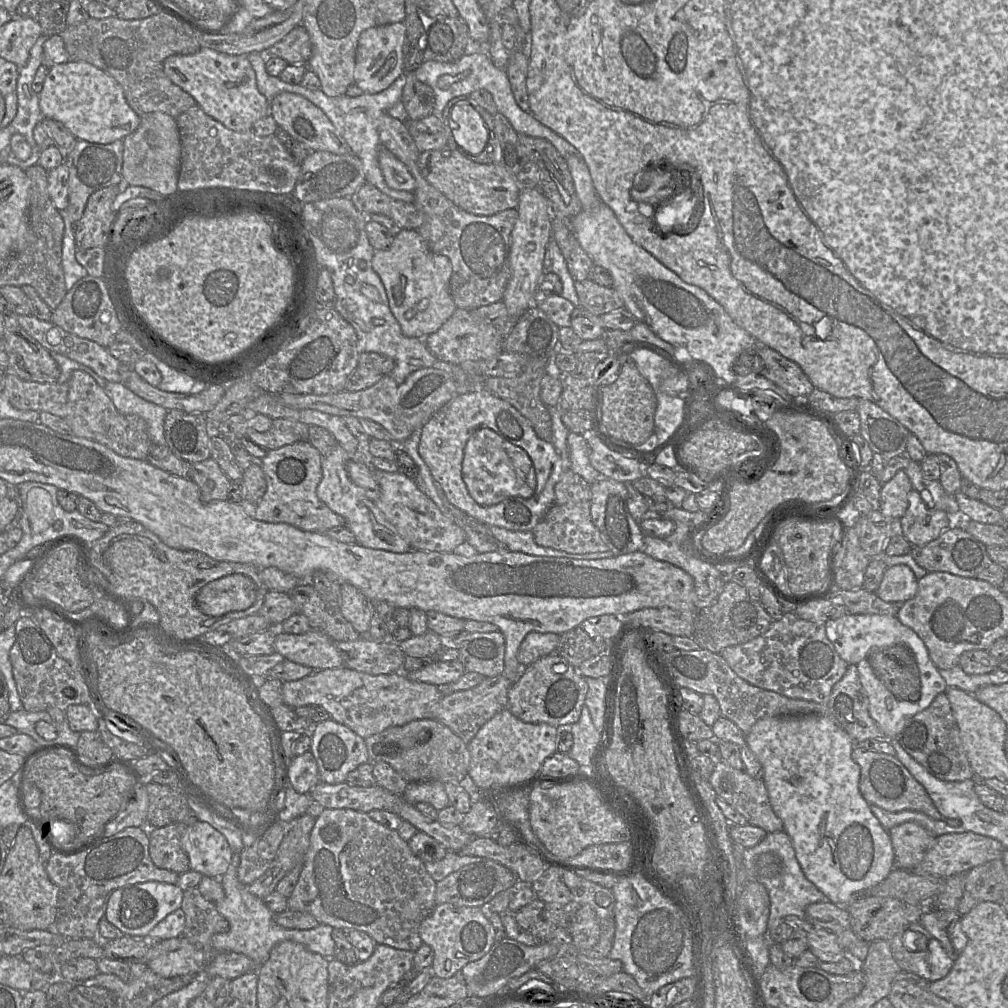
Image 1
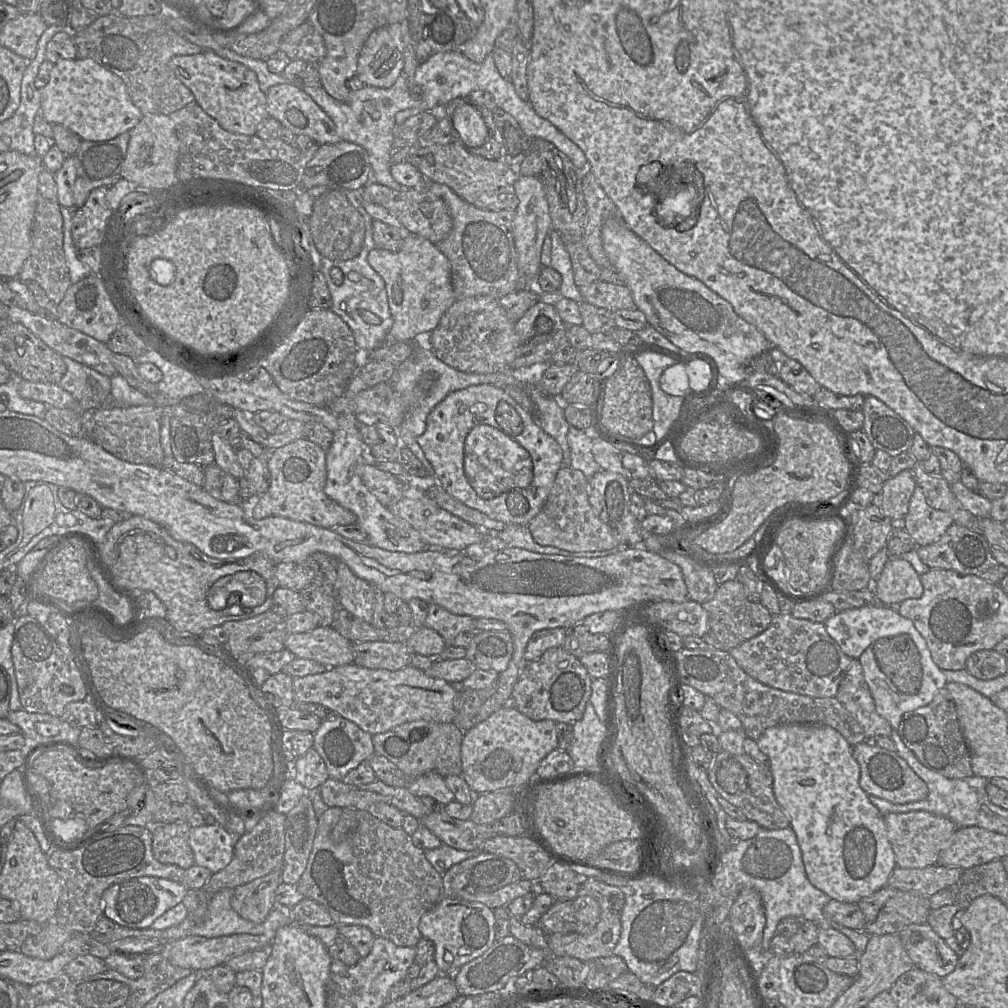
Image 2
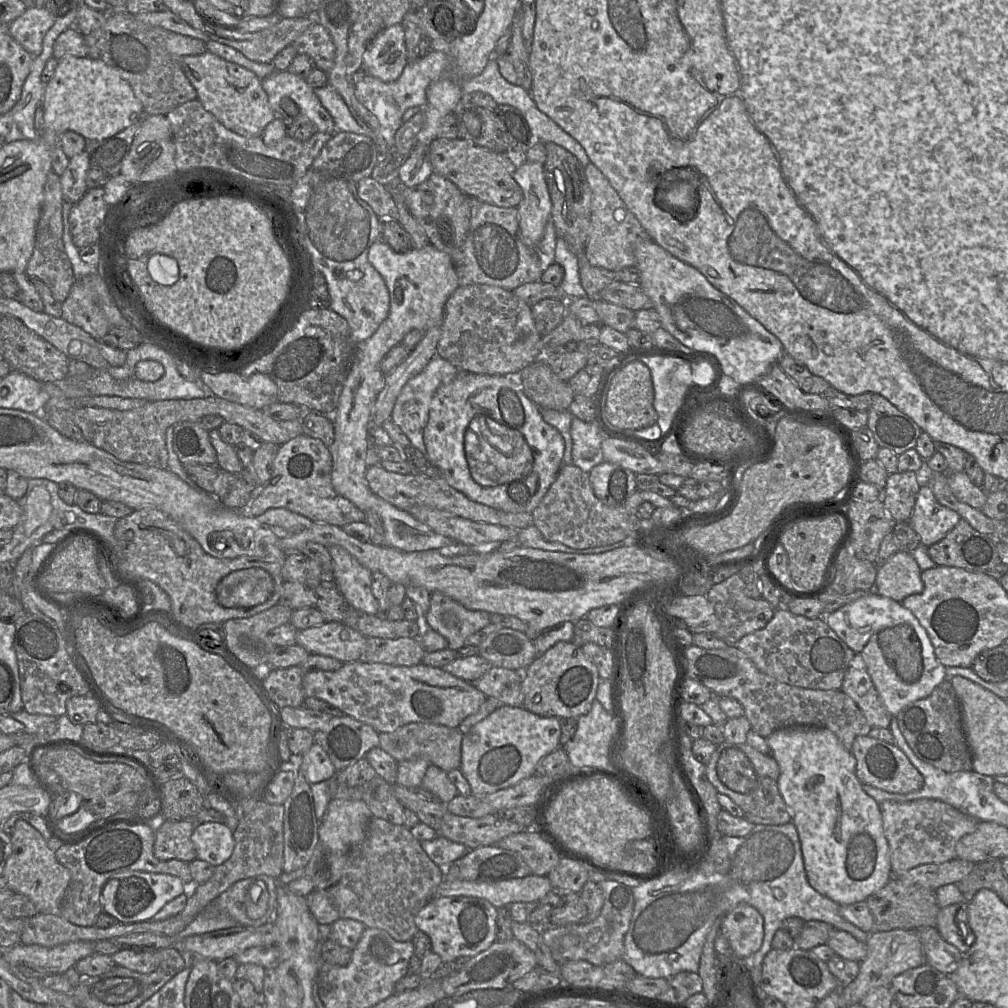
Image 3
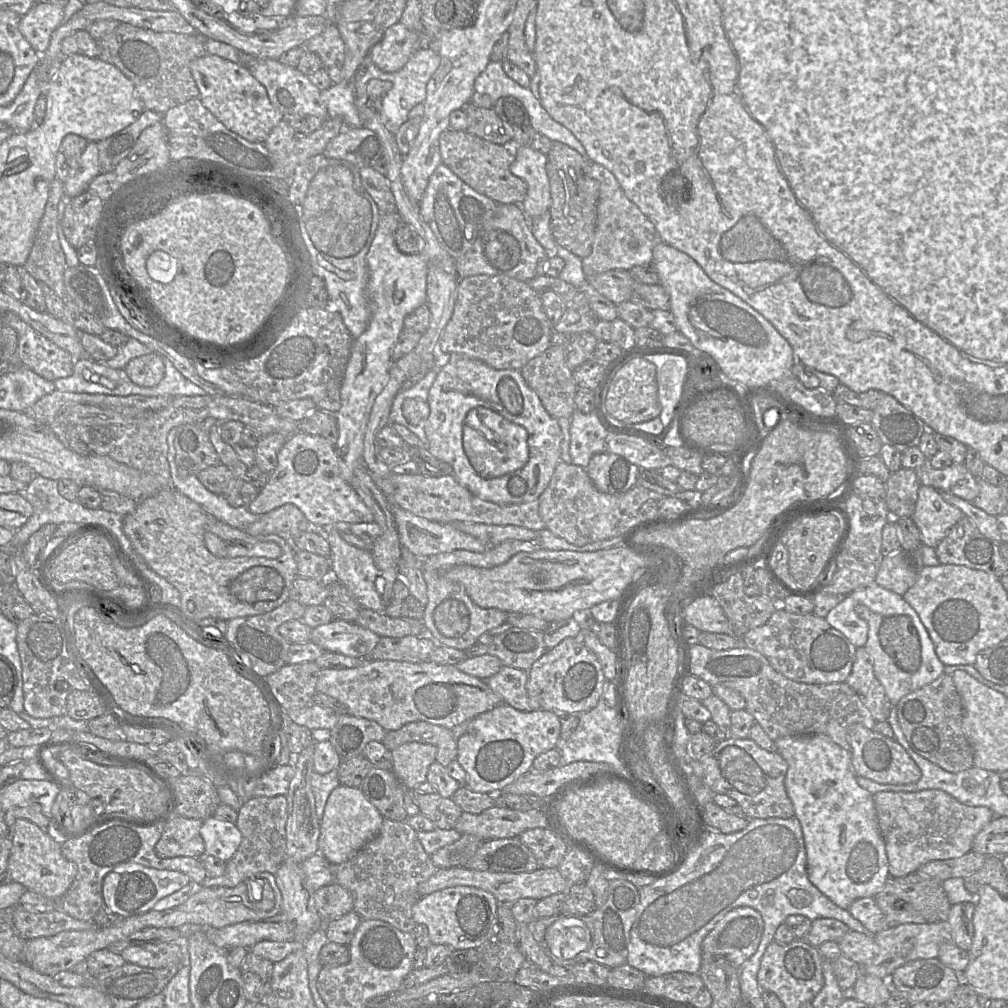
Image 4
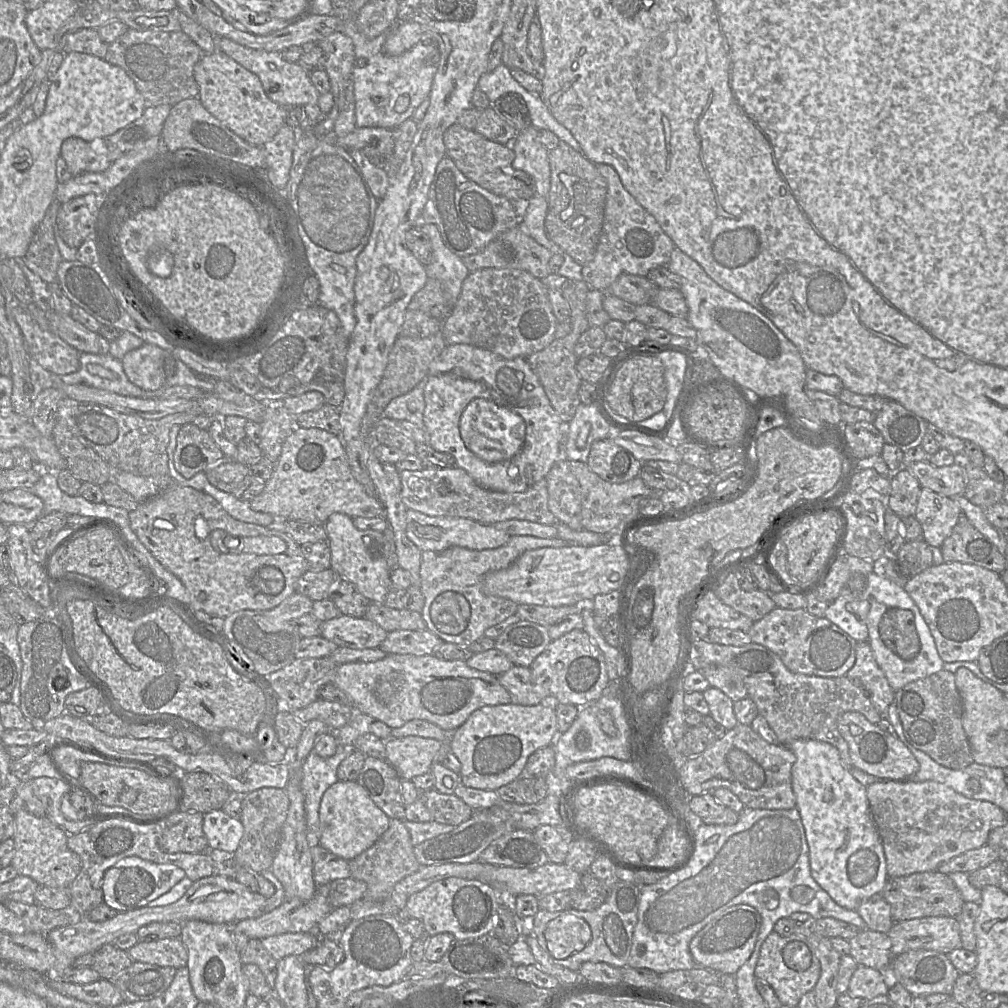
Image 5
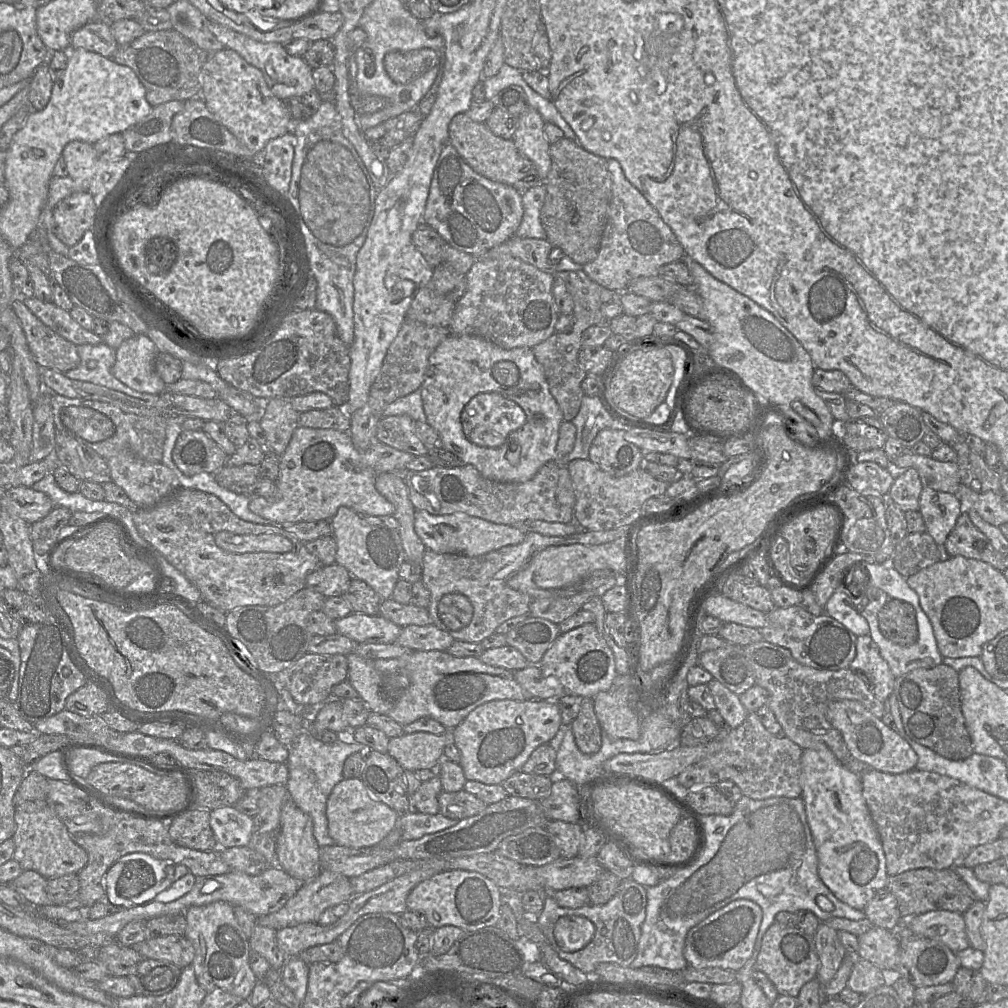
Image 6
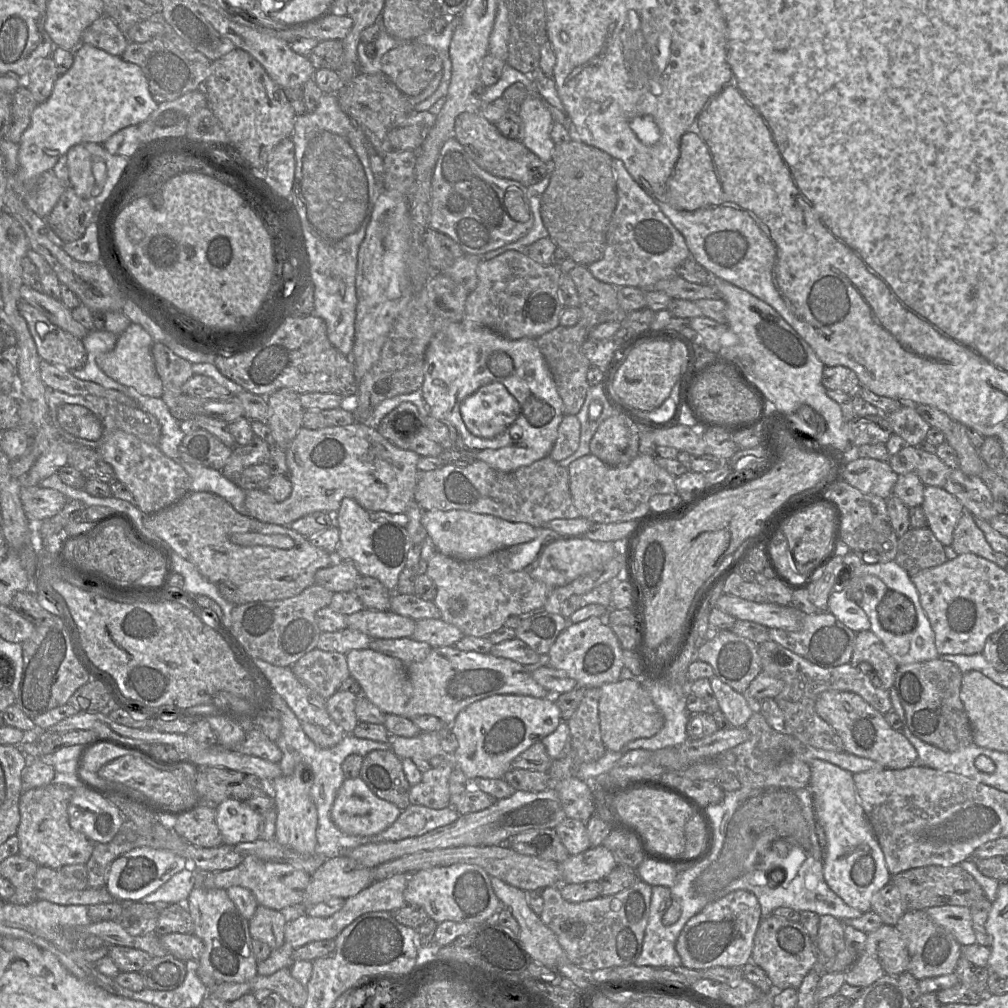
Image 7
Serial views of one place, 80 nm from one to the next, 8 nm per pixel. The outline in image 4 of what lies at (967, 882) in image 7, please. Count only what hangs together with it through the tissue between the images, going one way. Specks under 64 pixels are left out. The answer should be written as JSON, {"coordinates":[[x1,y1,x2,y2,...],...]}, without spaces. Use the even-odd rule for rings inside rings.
{"coordinates":[[912,873,904,877,889,877,882,890,873,897,885,916,887,927,906,923,935,923,946,921,951,904,942,882]]}

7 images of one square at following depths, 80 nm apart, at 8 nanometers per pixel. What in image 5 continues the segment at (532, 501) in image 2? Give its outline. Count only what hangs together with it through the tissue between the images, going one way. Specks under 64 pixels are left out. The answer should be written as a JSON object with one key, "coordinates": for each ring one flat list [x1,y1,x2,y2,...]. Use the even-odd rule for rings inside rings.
{"coordinates":[[469,344,447,345,442,353,429,365,428,381,424,389,424,400,425,410,423,420,424,430,427,433,427,444,438,452,452,455,456,460,457,467,465,470,479,486,485,489,506,493,524,492,538,481,544,479,554,463,562,456,562,438,563,433,568,434,568,426,552,407,526,357,505,359,487,349]]}

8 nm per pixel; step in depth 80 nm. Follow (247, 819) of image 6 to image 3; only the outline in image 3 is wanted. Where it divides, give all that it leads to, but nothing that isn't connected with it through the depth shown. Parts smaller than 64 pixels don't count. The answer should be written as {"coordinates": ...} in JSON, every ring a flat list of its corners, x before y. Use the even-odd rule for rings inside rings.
{"coordinates":[[222,822,196,824,191,837,197,852,197,859,214,867,222,865,232,855,234,832]]}

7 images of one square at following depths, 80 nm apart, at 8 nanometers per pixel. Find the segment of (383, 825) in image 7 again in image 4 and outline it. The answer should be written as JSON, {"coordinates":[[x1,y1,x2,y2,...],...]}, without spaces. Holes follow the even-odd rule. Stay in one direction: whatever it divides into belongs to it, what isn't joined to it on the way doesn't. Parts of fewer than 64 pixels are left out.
{"coordinates":[[339,784,329,795,325,804,323,817,319,821,320,834,318,850,331,864,341,864,357,854,379,832,384,817,375,806,366,798,361,788,348,787]]}

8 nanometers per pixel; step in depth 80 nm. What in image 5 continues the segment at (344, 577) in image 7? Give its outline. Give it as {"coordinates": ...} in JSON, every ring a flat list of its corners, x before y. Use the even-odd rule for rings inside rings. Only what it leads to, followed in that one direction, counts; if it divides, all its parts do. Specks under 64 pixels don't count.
{"coordinates":[[331,568,320,572,307,571,295,587,295,592,307,596,313,602,328,599,340,577]]}

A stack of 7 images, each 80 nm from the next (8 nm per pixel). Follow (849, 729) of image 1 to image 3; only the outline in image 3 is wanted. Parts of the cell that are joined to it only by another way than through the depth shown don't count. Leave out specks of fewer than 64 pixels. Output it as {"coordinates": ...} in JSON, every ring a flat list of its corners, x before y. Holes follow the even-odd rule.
{"coordinates":[[860,653,849,663,841,690,859,707,872,728,889,728,891,713,884,706]]}

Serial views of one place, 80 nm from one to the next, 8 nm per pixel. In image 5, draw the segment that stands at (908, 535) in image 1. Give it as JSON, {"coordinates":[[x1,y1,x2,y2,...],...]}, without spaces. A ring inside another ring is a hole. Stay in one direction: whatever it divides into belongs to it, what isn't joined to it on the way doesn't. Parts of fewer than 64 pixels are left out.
{"coordinates":[[921,488,915,518,923,530,923,540,933,547,940,547,951,534,962,511,958,504,928,488]]}

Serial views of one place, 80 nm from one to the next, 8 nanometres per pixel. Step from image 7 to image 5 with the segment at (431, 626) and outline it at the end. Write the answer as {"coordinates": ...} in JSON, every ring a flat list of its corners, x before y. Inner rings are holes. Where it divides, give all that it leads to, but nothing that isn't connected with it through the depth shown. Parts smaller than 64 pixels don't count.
{"coordinates":[[427,629,398,630,388,633,379,648,386,654,432,655,444,642]]}

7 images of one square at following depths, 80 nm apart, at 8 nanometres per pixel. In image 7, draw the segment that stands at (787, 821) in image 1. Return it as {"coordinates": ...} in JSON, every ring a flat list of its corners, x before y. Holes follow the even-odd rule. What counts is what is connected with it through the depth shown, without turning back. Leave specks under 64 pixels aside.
{"coordinates":[[819,759,811,761,809,766,809,790,816,821,823,827,827,838,823,863,825,882,847,905,862,913,868,912,871,910,872,897,890,882,892,874,859,802,853,773]]}

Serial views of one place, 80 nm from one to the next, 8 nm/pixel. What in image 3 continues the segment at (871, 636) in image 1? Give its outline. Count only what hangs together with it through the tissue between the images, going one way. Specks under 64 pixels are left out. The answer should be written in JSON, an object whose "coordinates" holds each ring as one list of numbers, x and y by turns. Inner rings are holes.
{"coordinates":[[874,590,857,600,844,605,829,615,823,615,827,625,841,638,855,653,861,653,870,637,885,628,901,623,907,623,913,627,921,643,922,638,915,626,918,620,914,614,905,608,901,602,895,601,876,593]]}

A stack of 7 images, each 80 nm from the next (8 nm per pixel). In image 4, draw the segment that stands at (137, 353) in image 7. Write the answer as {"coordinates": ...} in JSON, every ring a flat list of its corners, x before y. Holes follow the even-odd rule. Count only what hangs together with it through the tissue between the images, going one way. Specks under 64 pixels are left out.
{"coordinates":[[155,352,130,360,124,370,131,381,141,387,155,387,165,376,162,357]]}

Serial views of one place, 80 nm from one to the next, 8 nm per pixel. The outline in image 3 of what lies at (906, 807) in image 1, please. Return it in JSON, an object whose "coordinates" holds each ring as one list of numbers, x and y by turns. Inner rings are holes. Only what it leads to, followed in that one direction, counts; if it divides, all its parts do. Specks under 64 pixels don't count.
{"coordinates":[[868,735,857,736,853,741,851,753,856,759,856,775,862,784,899,794,914,792,923,787,924,777,895,744]]}

